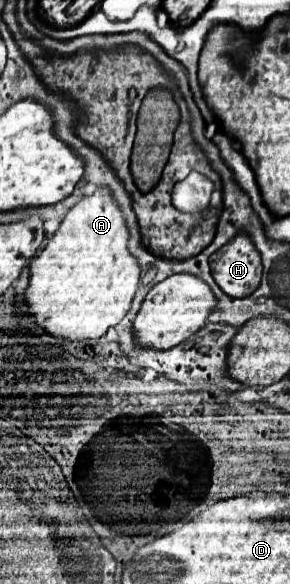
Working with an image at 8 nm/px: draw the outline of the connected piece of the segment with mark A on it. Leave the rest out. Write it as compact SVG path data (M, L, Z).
M101 186L91 196L79 200L67 212L67 216L61 222L61 228L49 238L41 254L31 260L29 268L31 280L25 292L25 302L29 304L29 312L35 316L35 322L45 332L65 336L69 340L99 338L111 326L119 324L131 308L131 300L137 292L141 278L141 266L137 258L129 252L129 228L111 188Z

